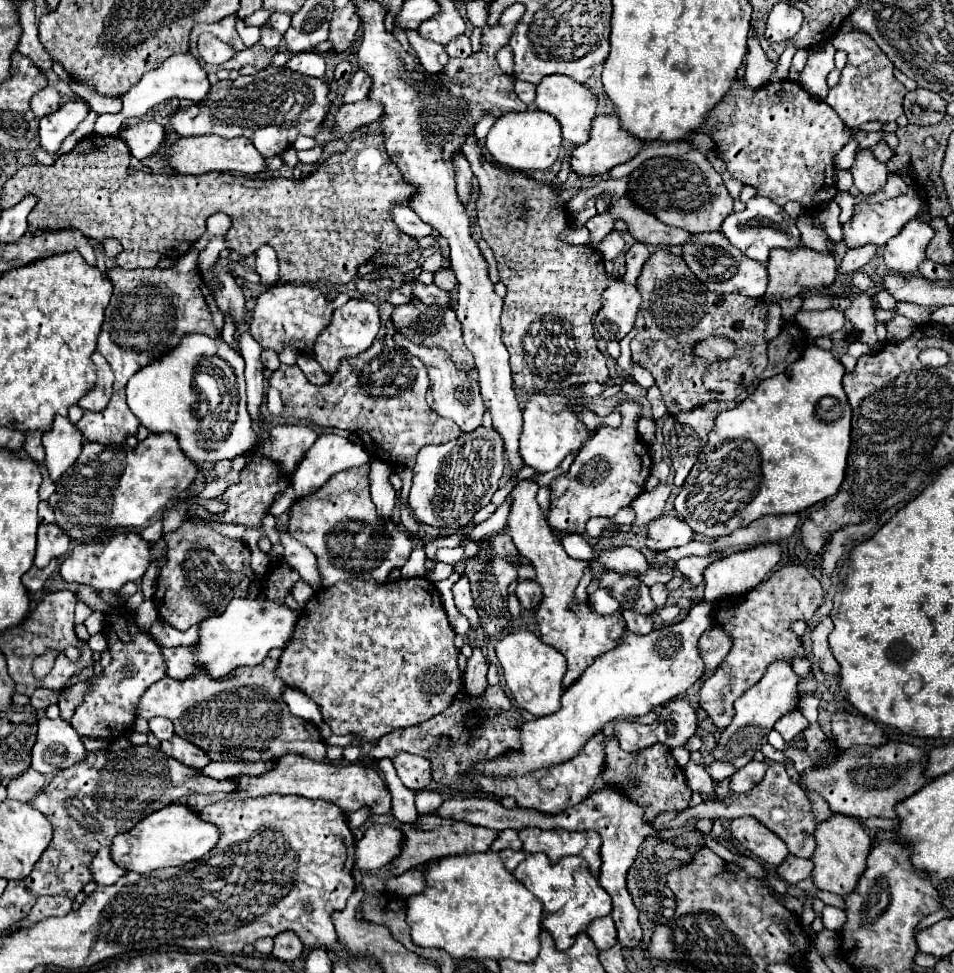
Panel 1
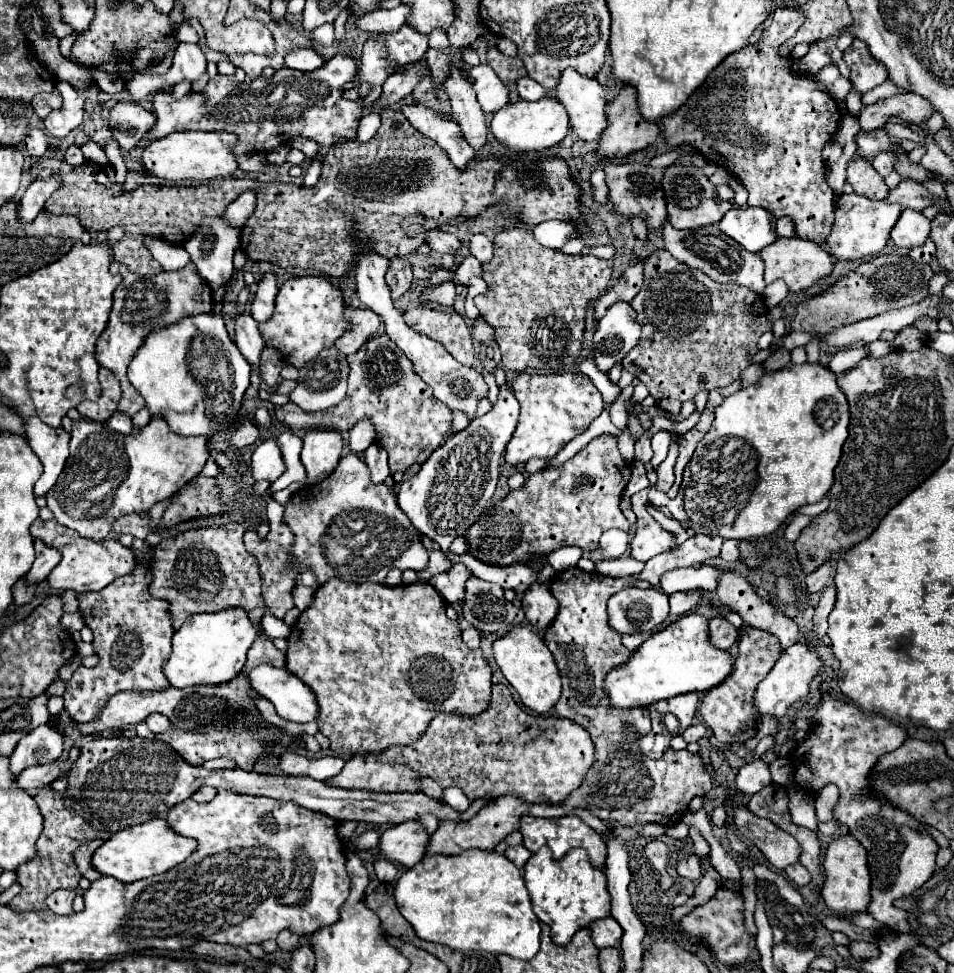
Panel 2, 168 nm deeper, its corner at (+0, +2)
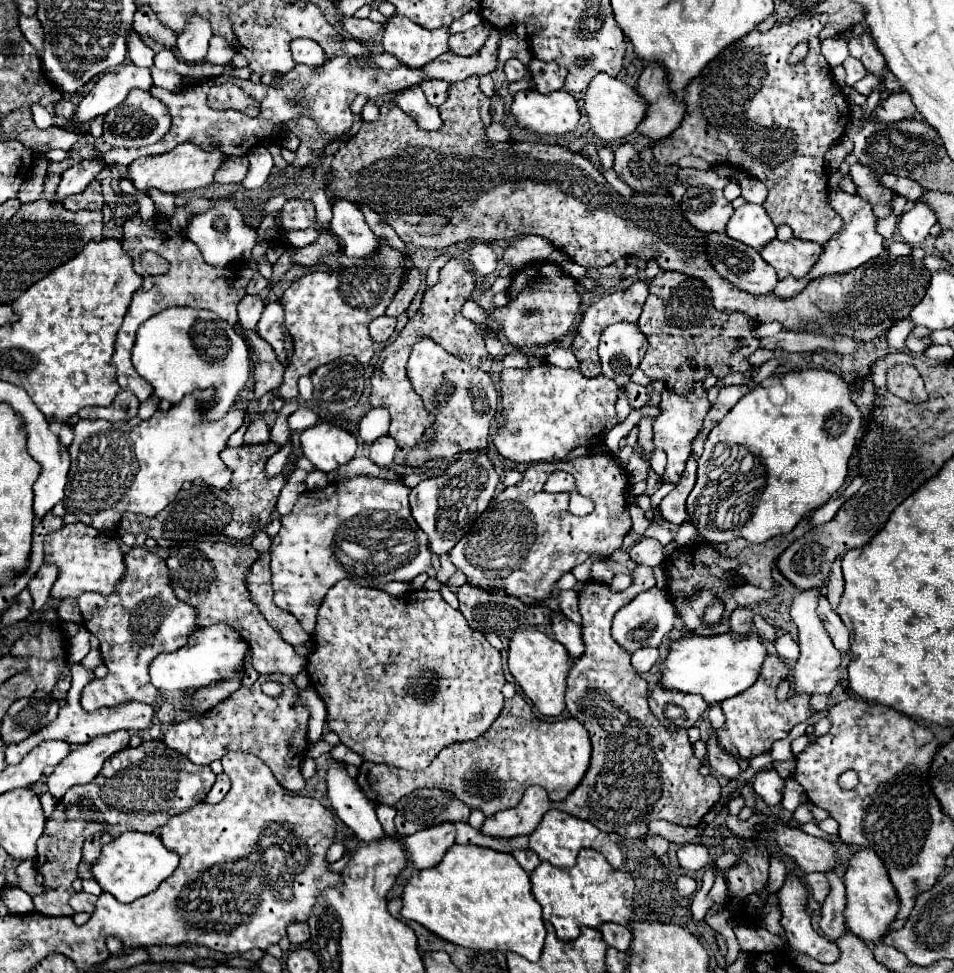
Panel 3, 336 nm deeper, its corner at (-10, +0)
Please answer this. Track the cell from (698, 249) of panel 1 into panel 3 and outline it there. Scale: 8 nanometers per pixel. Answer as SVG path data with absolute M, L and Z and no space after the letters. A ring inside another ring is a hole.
M709 233L707 235L707 253L709 253L709 259L711 259L713 267L717 269L717 273L723 279L727 279L729 283L733 283L735 287L739 287L751 295L765 295L765 293L771 293L775 289L777 275L761 259L757 249L743 245L743 243L737 243L735 239L729 239L725 233Z

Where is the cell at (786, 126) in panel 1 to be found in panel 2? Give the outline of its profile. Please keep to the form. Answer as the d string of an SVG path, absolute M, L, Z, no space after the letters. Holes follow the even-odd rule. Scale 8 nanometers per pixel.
M779 7L773 11L771 25L763 31L757 45L731 53L709 75L709 79L691 95L691 99L675 113L663 119L665 139L671 147L689 145L703 153L709 161L723 165L731 175L739 177L749 191L749 205L769 209L775 217L791 217L795 221L797 237L823 243L833 225L835 193L825 179L825 161L821 157L823 147L833 139L839 127L839 107L833 97L819 91L815 81L807 75L789 73L785 59L779 57L779 47L797 33L805 17L801 9Z

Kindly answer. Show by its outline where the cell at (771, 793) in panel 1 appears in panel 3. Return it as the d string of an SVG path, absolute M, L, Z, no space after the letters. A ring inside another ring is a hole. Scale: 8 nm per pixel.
M835 871L827 873L831 883L831 893L825 899L821 907L821 931L827 939L833 939L833 943L847 931L843 909L845 909L845 887L843 881L835 875Z

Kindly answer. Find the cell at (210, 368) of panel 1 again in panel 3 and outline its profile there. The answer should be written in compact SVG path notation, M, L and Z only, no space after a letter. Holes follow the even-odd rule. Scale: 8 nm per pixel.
M169 307L147 319L135 337L131 351L135 371L153 385L153 393L169 403L179 403L183 395L215 387L217 405L205 415L221 419L243 391L249 379L249 347L241 335L217 315L193 307Z

